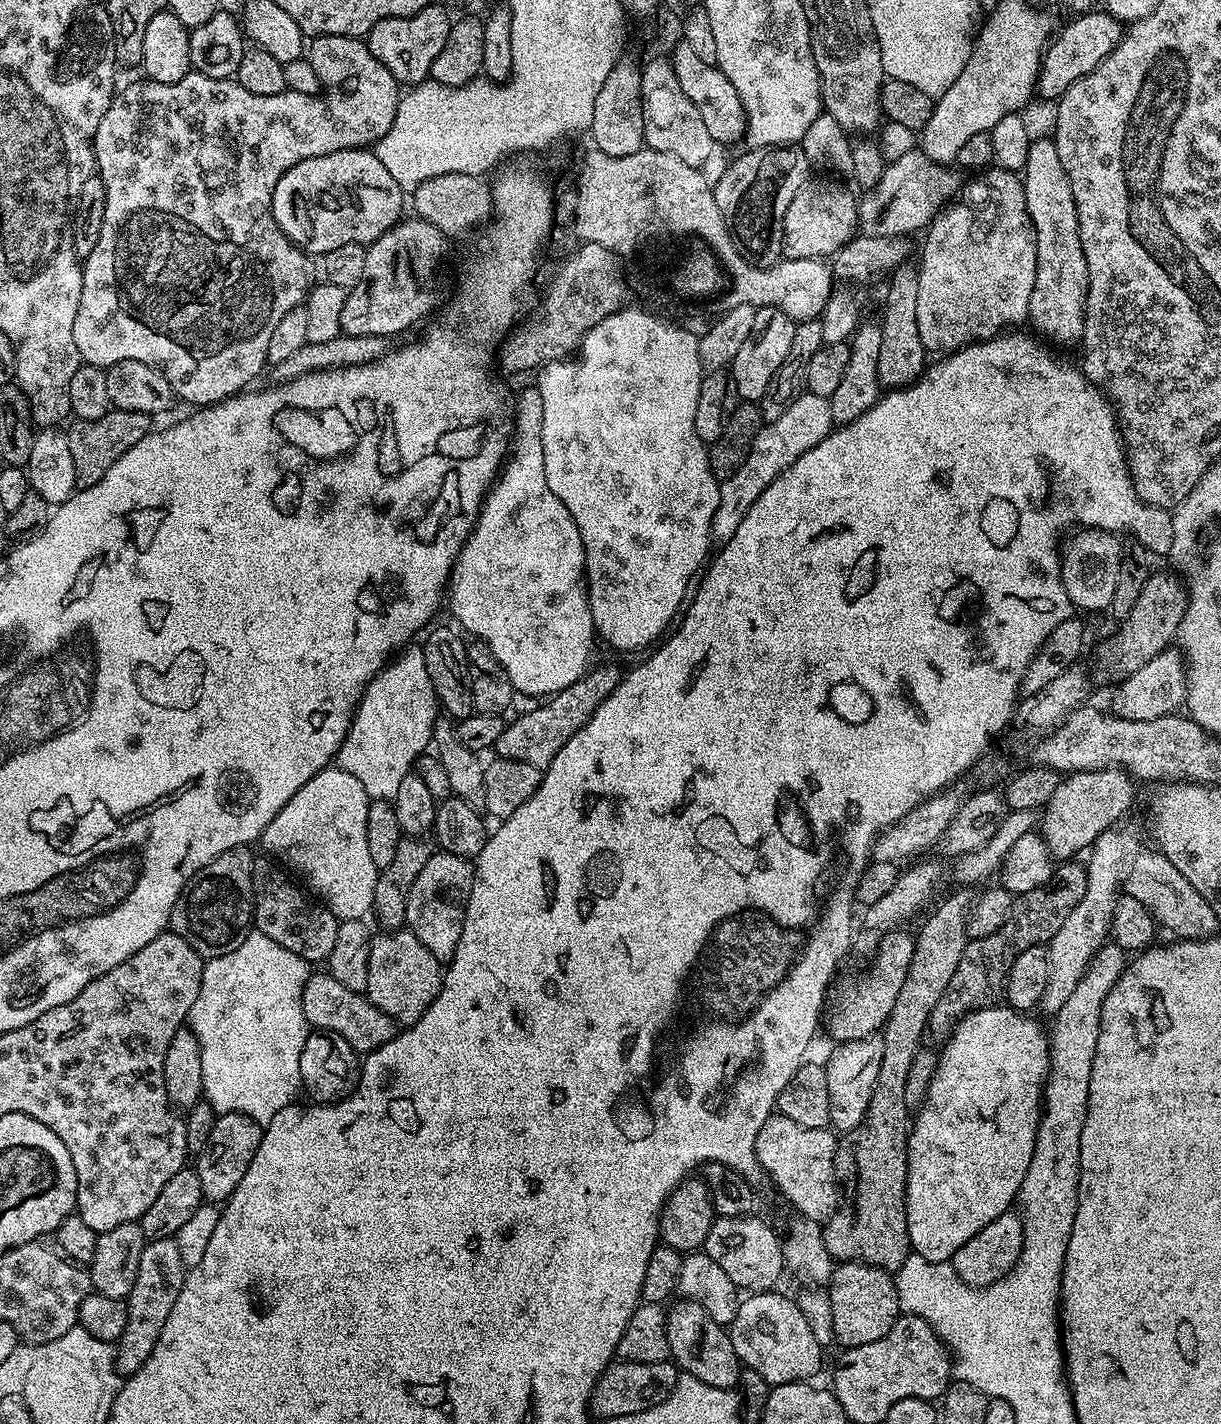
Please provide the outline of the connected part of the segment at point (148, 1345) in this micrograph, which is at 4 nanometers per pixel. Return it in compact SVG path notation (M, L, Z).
M175 1239L147 1241L142 1250L142 1262L138 1262L138 1278L134 1282L134 1290L126 1297L128 1317L126 1330L122 1330L120 1339L115 1345L116 1371L127 1378L141 1368L150 1358L154 1350L154 1342L162 1334L162 1326L166 1326L166 1318L170 1310L174 1310L174 1302L178 1299L178 1290L182 1290L182 1282L186 1269L178 1254Z

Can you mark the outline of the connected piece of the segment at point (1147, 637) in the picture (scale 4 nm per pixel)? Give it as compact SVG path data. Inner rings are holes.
M1160 570L1153 571L1146 586L1142 586L1142 594L1138 594L1138 602L1134 602L1128 617L1119 621L1120 629L1101 646L1100 668L1112 682L1123 680L1124 677L1134 674L1134 670L1142 670L1142 666L1146 666L1150 658L1173 647L1176 631L1180 629L1188 605L1188 589L1182 583L1181 577L1176 576Z

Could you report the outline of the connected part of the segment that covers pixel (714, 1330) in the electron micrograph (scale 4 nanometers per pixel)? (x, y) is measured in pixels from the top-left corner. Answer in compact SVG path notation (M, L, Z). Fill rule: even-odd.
M687 1298L677 1299L673 1308L667 1309L668 1351L677 1369L681 1373L698 1378L706 1382L706 1386L735 1389L740 1383L740 1369L742 1367L738 1354L734 1354L734 1342L729 1329L723 1324L714 1322L710 1314L697 1300Z

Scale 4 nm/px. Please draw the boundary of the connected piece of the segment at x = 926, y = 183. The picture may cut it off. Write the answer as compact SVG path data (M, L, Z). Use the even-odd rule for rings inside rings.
M922 150L902 154L898 162L885 164L878 184L859 197L856 206L859 231L865 236L907 237L908 232L919 233L927 229L932 219L957 199L961 173L952 170L951 167L935 164Z

